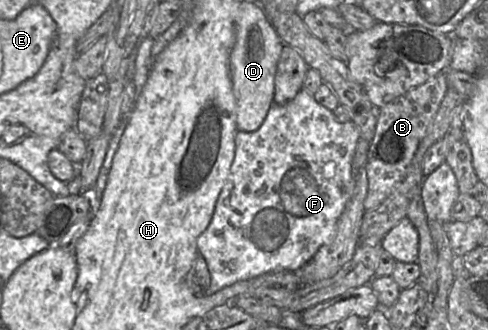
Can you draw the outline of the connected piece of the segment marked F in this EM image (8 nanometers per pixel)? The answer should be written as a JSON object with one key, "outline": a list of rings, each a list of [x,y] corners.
{"outline":[[[304,86],[290,102],[284,105],[273,102],[257,131],[236,133],[235,157],[229,175],[216,201],[212,220],[196,243],[211,277],[204,296],[263,274],[298,271],[320,247],[334,240],[338,220],[356,184],[352,162],[359,139],[358,127],[352,121],[338,122],[333,111],[318,104]]]}

